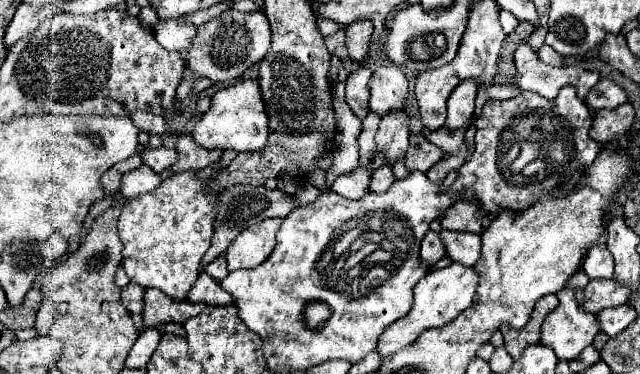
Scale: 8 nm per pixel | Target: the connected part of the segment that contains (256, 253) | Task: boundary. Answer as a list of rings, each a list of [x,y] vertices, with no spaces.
[[[270,218],[246,228],[226,250],[228,272],[238,268],[256,268],[260,262],[264,262],[276,246],[276,232],[280,224],[280,218]]]

